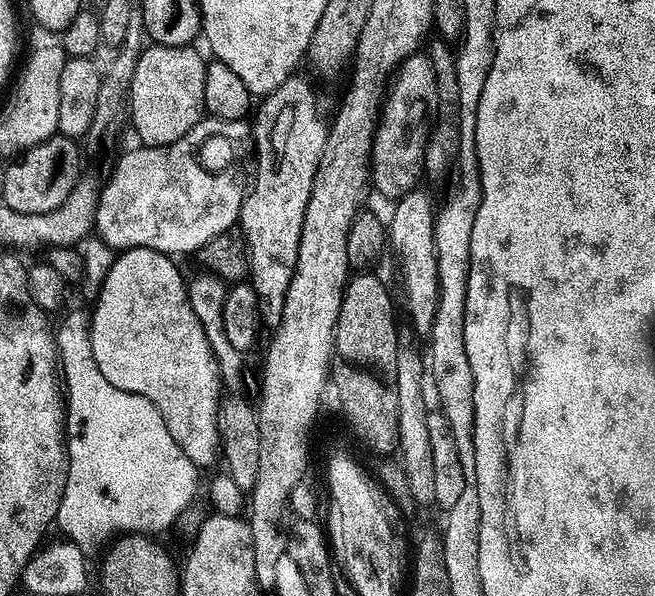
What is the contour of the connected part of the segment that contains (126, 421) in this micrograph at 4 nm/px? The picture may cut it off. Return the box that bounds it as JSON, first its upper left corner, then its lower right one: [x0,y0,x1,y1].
[54,311,202,558]

